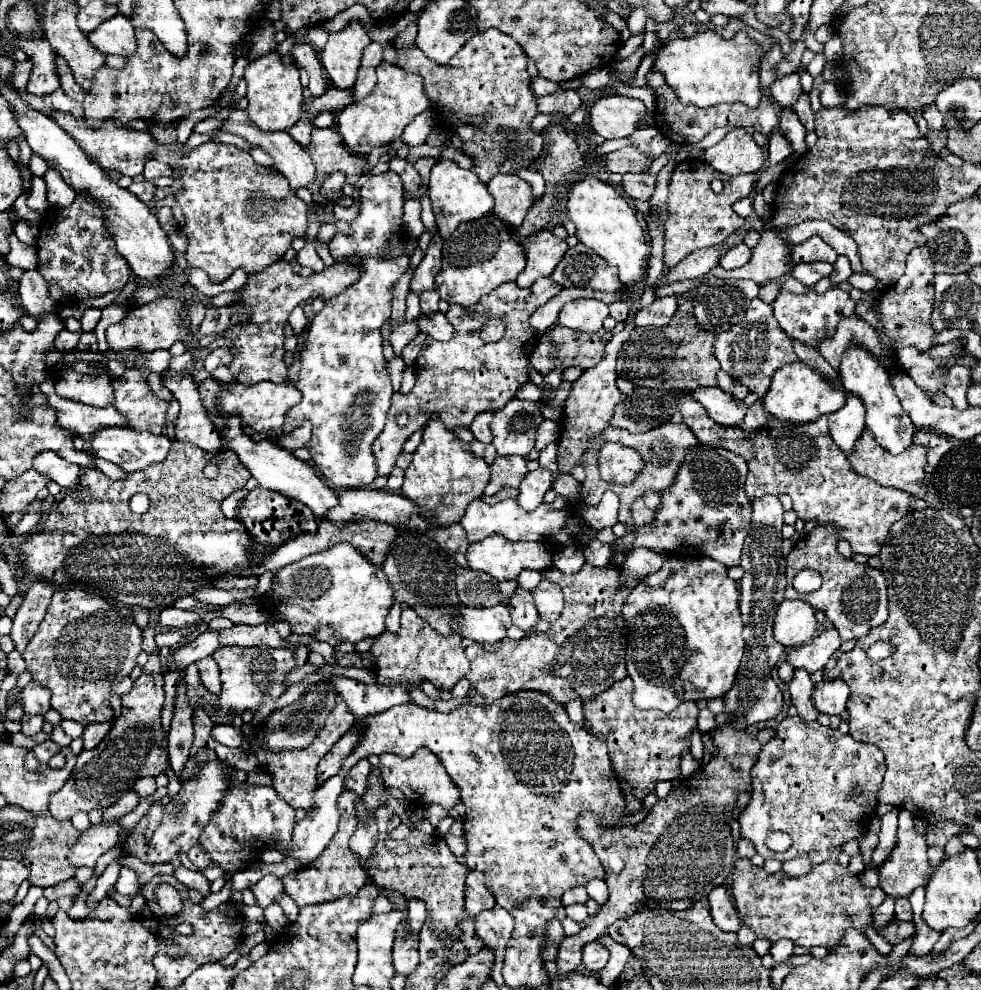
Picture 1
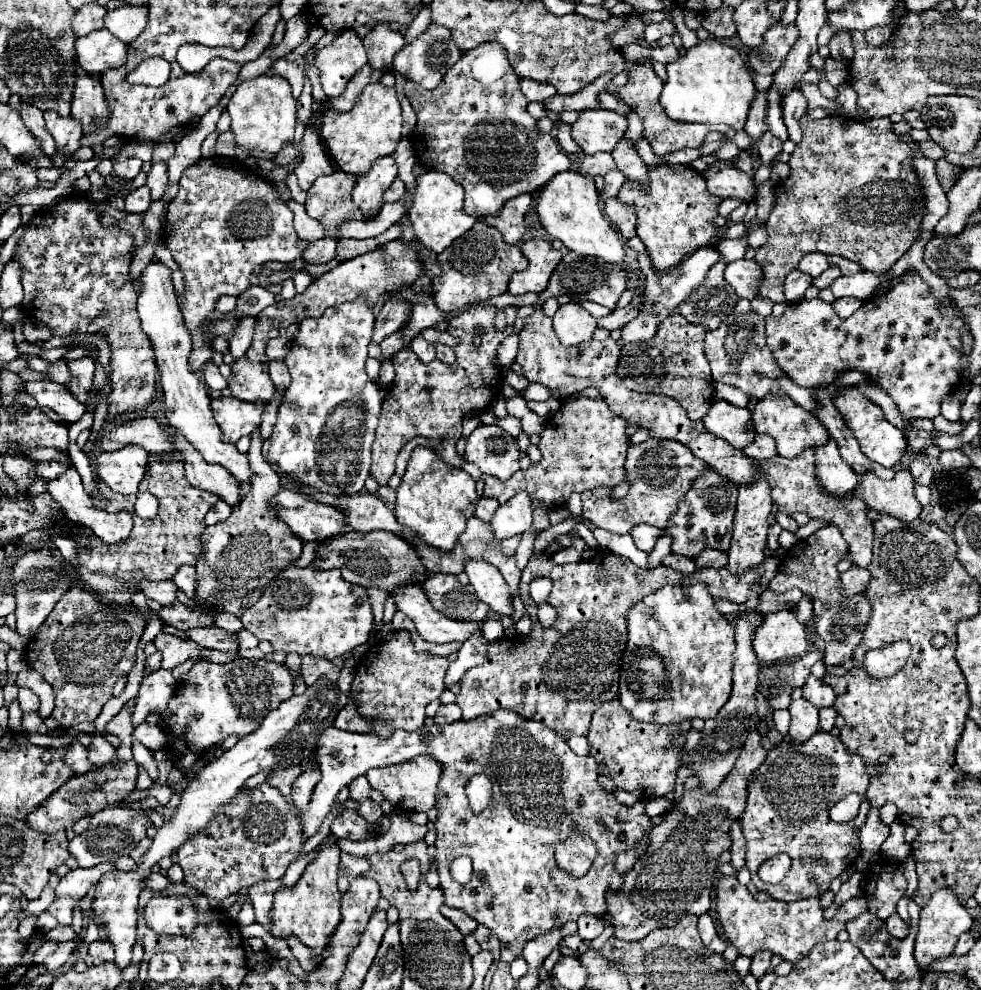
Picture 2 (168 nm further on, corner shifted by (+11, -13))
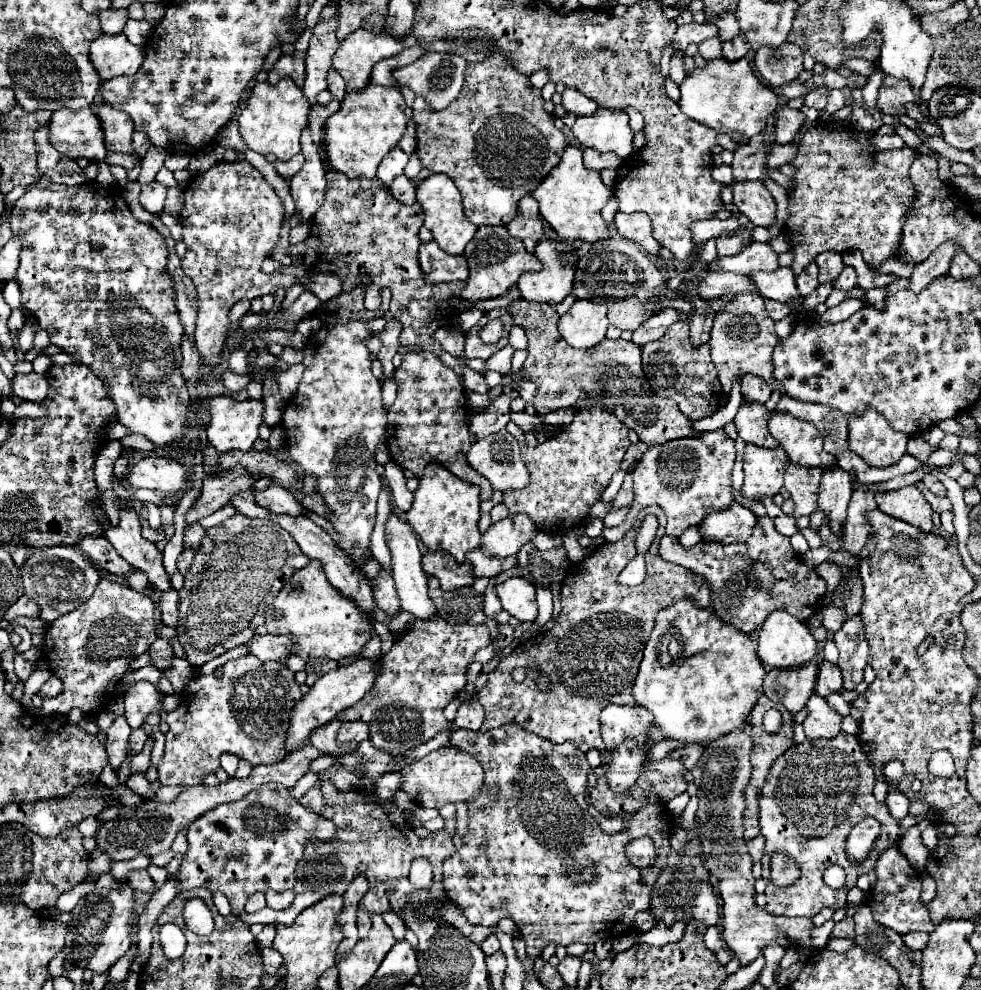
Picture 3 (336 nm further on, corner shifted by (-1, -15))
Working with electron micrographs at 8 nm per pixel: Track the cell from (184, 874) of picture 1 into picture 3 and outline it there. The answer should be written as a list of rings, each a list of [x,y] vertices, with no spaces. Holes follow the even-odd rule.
[[[146,870],[130,872],[126,882],[128,882],[132,888],[138,888],[138,890],[142,890],[142,892],[154,892],[154,890],[156,890],[156,884],[154,884],[154,880],[148,876]]]

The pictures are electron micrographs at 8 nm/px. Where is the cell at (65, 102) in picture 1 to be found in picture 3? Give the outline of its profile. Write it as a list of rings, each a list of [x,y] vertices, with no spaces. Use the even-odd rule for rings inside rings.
[[[60,108],[50,120],[50,142],[68,158],[88,158],[104,162],[106,148],[102,140],[100,120],[90,108],[70,110]]]

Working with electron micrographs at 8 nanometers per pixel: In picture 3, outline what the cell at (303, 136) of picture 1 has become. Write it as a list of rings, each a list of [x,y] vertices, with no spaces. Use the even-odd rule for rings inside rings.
[[[296,154],[294,158],[290,158],[290,160],[286,160],[286,162],[276,160],[274,166],[276,166],[276,170],[278,170],[278,174],[280,174],[282,178],[290,180],[290,178],[304,166],[304,156],[302,156],[302,154]]]

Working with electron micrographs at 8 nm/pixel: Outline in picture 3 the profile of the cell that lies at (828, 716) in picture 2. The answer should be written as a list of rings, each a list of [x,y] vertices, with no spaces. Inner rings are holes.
[[[830,694],[826,698],[826,702],[840,714],[840,716],[848,716],[850,714],[850,704],[842,698],[842,694]]]

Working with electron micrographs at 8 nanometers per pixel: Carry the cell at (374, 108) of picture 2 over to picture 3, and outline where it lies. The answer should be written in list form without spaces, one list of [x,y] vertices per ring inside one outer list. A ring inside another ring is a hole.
[[[366,86],[360,92],[350,92],[340,104],[340,110],[328,118],[324,142],[326,158],[330,166],[344,172],[350,180],[354,178],[374,178],[376,168],[382,158],[398,146],[406,132],[406,104],[400,90],[386,86]]]

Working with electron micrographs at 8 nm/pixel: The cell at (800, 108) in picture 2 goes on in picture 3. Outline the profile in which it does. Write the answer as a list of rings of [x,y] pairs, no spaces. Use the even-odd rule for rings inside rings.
[[[814,74],[812,80],[818,84],[818,90],[816,90],[816,92],[810,92],[808,96],[804,96],[804,104],[806,104],[808,108],[822,110],[822,108],[826,108],[826,86],[822,84],[822,78],[820,78],[818,74]]]

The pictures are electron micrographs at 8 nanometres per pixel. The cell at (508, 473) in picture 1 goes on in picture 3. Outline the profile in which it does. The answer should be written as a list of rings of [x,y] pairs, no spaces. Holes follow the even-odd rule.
[[[602,406],[582,408],[576,412],[572,424],[562,426],[562,432],[558,432],[544,444],[538,444],[535,448],[524,446],[520,449],[523,462],[530,474],[530,486],[526,490],[504,492],[502,502],[508,506],[508,510],[512,514],[516,514],[516,512],[528,514],[542,532],[562,534],[564,530],[568,530],[564,526],[576,526],[588,518],[588,510],[592,508],[594,502],[600,500],[600,496],[606,490],[606,486],[610,484],[610,478],[614,476],[614,472],[620,470],[620,464],[624,460],[628,446],[630,446],[628,428],[612,412],[606,412],[606,408],[602,408]]]

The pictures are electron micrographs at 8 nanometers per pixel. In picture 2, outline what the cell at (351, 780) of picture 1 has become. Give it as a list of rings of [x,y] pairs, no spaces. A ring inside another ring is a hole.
[[[362,776],[362,778],[356,778],[354,782],[350,782],[350,798],[352,800],[356,800],[356,802],[364,802],[368,796],[370,796],[370,784],[368,784],[368,780],[366,780],[366,776]]]

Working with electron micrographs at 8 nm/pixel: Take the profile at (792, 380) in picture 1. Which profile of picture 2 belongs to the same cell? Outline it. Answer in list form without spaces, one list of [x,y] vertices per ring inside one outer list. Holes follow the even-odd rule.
[[[764,398],[764,400],[760,400],[756,404],[756,408],[752,410],[752,422],[754,422],[754,430],[758,434],[768,434],[776,440],[778,454],[784,458],[796,458],[806,448],[818,448],[830,440],[828,430],[820,424],[820,420],[812,412],[806,412],[806,410],[794,406],[794,402],[790,402],[790,398]]]

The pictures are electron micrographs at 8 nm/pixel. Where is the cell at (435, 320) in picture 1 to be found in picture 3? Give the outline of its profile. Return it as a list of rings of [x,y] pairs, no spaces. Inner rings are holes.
[[[456,356],[456,360],[458,360],[458,366],[462,368],[464,386],[466,386],[468,390],[472,390],[472,392],[486,394],[490,388],[488,388],[488,384],[486,384],[484,376],[482,376],[482,374],[478,374],[478,372],[474,372],[472,368],[468,368],[468,364],[466,364],[466,358],[464,358],[464,356]]]

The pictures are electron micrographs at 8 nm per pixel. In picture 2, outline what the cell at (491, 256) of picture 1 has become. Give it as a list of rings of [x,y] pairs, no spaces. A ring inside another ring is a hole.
[[[482,220],[476,222],[476,226],[468,230],[464,236],[454,240],[454,244],[448,246],[442,254],[438,254],[438,260],[442,266],[442,274],[432,280],[432,290],[436,306],[442,312],[452,312],[478,300],[504,294],[508,278],[514,272],[526,270],[528,266],[528,260],[524,258],[520,248],[508,246],[502,240],[502,234]]]

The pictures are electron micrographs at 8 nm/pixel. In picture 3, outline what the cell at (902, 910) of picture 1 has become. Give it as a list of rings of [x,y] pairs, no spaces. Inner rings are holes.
[[[908,932],[902,936],[904,944],[912,950],[922,950],[926,946],[926,940],[928,940],[928,934],[926,932]]]

